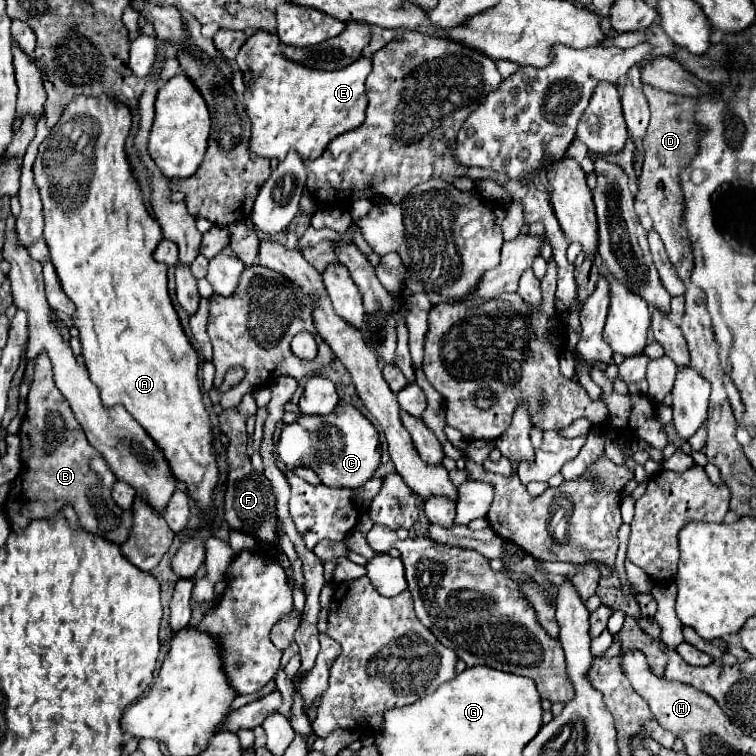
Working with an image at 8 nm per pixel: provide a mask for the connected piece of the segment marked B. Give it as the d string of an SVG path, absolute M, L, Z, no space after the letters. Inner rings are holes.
M39 353L35 359L35 379L27 397L27 413L21 423L19 437L21 461L25 469L13 481L5 503L5 513L13 529L25 527L31 519L49 519L63 509L65 503L71 503L83 529L119 545L127 541L133 511L119 509L119 505L111 499L109 493L117 479L103 461L101 453L89 445L83 427L67 405L67 399L59 393L51 373L51 361L47 361L45 353Z

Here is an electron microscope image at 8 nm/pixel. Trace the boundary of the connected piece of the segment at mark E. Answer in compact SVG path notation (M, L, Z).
M255 31L235 59L245 75L245 111L251 119L251 153L283 161L291 149L303 159L315 159L325 145L363 123L365 117L365 79L371 59L359 57L339 71L315 71L287 61L279 51L277 33Z

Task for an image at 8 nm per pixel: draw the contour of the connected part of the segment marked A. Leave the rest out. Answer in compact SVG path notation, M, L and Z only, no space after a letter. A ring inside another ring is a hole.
M79 95L67 105L59 123L51 131L49 143L39 145L33 165L35 183L43 201L43 235L63 291L77 307L73 323L79 327L87 371L101 391L103 405L123 405L163 449L171 473L183 481L193 499L207 509L219 471L211 445L209 413L203 405L197 383L199 357L185 337L171 305L167 291L167 265L153 259L153 249L163 239L163 229L159 229L155 217L149 215L141 185L129 163L125 143L131 125L131 109L115 97Z

